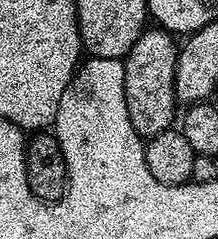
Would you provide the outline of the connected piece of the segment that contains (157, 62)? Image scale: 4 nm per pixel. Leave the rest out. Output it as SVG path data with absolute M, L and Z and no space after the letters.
M156 26L146 27L135 42L135 46L131 46L131 50L123 58L127 114L131 118L131 126L135 126L135 130L142 138L170 131L179 112L179 103L173 89L179 44L173 40L176 39L172 32Z

